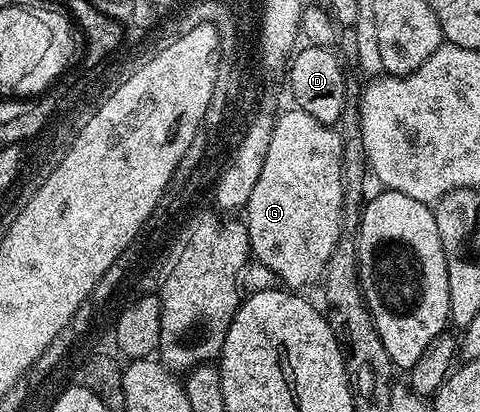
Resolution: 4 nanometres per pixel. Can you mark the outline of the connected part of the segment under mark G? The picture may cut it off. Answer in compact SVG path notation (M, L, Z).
M303 110L283 118L275 129L274 136L261 168L261 176L253 188L253 196L249 196L245 207L245 225L254 261L261 266L268 266L284 287L303 288L299 286L307 286L310 282L318 283L322 279L327 261L333 256L333 248L341 237L342 140L335 126L322 126Z

